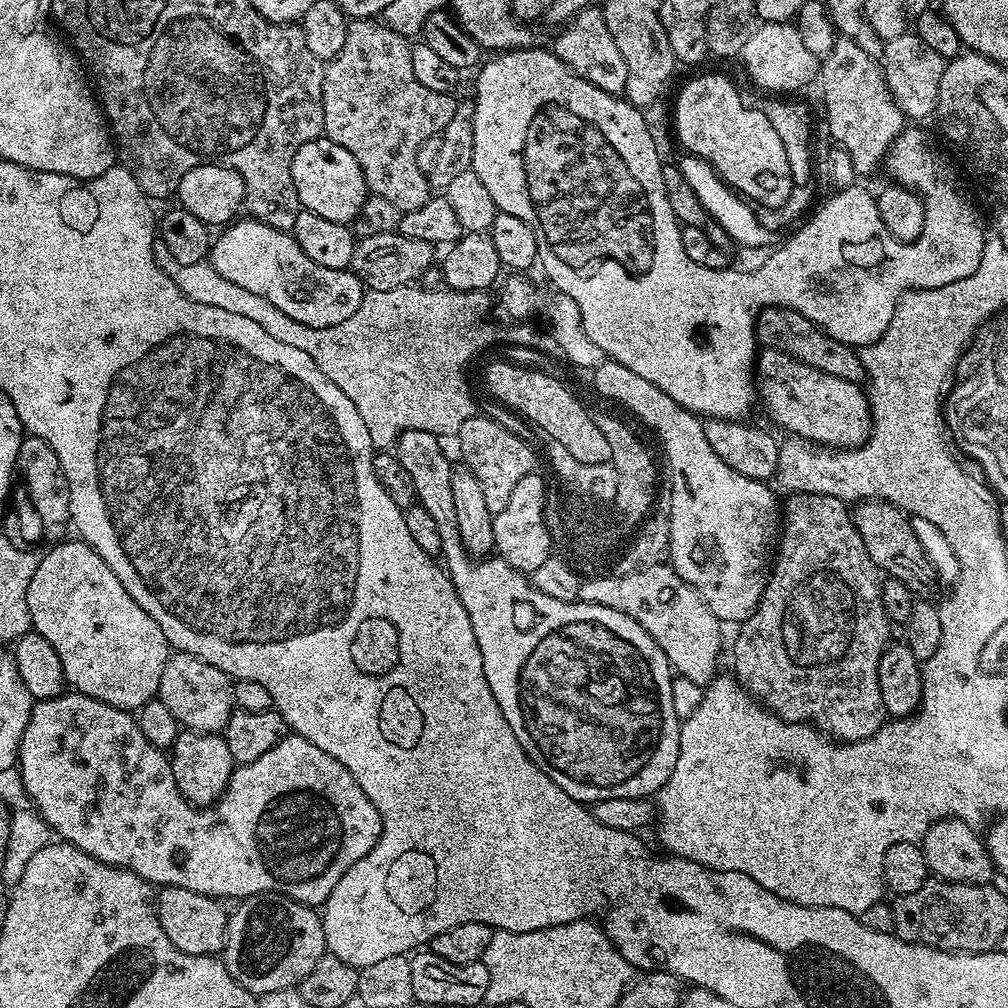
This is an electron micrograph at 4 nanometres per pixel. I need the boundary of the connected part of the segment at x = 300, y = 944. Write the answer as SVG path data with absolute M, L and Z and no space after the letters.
M265 894L263 896L246 896L239 901L236 909L231 909L226 934L224 935L224 951L222 959L230 978L259 998L274 990L296 988L310 970L325 956L324 922L321 913L315 907L300 904L289 896Z

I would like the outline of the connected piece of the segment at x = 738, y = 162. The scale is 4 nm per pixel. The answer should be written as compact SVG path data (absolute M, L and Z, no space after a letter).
M696 76L684 89L680 92L680 97L676 100L676 116L674 112L674 136L677 141L680 140L685 144L689 153L695 154L703 159L706 163L711 164L713 168L719 173L721 180L723 180L728 187L735 190L740 196L747 198L753 205L759 206L761 204L764 208L780 208L792 196L794 185L792 182L792 175L790 174L790 162L786 162L786 149L782 147L782 138L778 138L778 133L774 131L774 126L770 126L770 118L766 118L766 114L762 114L759 106L747 108L744 105L744 100L740 97L740 92L727 80L724 76Z

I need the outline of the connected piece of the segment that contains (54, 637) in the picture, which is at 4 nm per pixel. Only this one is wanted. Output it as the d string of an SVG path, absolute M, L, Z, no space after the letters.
M71 539L65 544L58 545L57 548L50 549L48 553L45 551L40 557L38 570L34 570L34 578L30 578L30 586L26 590L26 602L30 610L32 628L38 634L42 634L42 638L46 638L46 642L50 642L50 646L54 646L54 650L58 650L58 658L62 662L65 681L75 691L86 694L90 698L98 698L98 702L106 702L110 706L139 710L146 702L157 699L162 682L162 670L170 655L168 639L166 634L162 634L162 626L158 626L158 622L154 622L154 618L150 618L150 614L146 614L146 610L142 610L142 606L138 606L138 602L134 602L134 598L130 598L130 594L126 594L126 586L122 586L122 582L118 582L114 570L110 570L110 566L106 566L106 562L102 562L99 554L83 540Z

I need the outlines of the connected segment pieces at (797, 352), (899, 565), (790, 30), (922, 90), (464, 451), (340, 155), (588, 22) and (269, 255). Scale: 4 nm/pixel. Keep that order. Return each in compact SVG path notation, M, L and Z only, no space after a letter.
M776 307L760 310L760 317L756 320L756 339L764 348L790 354L792 360L806 362L806 366L814 366L826 374L834 374L834 378L859 385L867 381L868 372L864 368L860 352L855 347L832 338L797 310Z
M861 500L851 509L851 514L858 534L862 534L866 554L870 554L874 566L885 577L906 582L906 586L920 590L931 578L932 572L928 569L928 552L916 533L917 525L910 519L909 513L885 500Z
M770 22L761 23L750 34L742 53L744 68L748 76L760 88L765 88L768 94L796 94L799 88L815 81L820 75L821 61L810 54L810 49L802 43L795 23Z
M909 30L898 38L884 41L882 67L886 86L890 90L894 102L909 121L922 122L918 120L924 120L935 113L938 86L942 82L945 63L945 60L936 51L930 50L930 46L926 46L926 42L922 42L922 38L916 35L915 31Z
M474 414L462 422L458 433L460 440L460 456L463 467L468 468L474 478L478 478L478 483L482 485L486 497L486 506L492 513L501 512L510 502L510 493L514 491L514 486L526 478L537 467L536 456L532 453L532 448L516 432L511 432L504 424L499 424L496 420L491 420L488 416Z
M327 138L311 140L298 146L290 174L294 178L294 190L298 190L301 209L322 214L322 218L330 218L330 222L351 225L370 195L362 166L354 162L354 154Z
M599 7L583 8L576 16L555 33L556 41L550 44L550 51L561 62L566 65L574 74L586 78L598 90L606 90L612 96L620 96L626 86L626 61L622 59L622 53L618 51L618 46L610 35L610 26L606 26L606 18Z
M240 218L227 225L221 236L215 237L210 253L210 262L222 278L262 294L266 302L274 302L282 314L294 318L294 322L308 328L329 328L346 322L358 310L366 291L355 272L339 268L330 270L318 266L306 254L291 232L274 230L251 218Z

